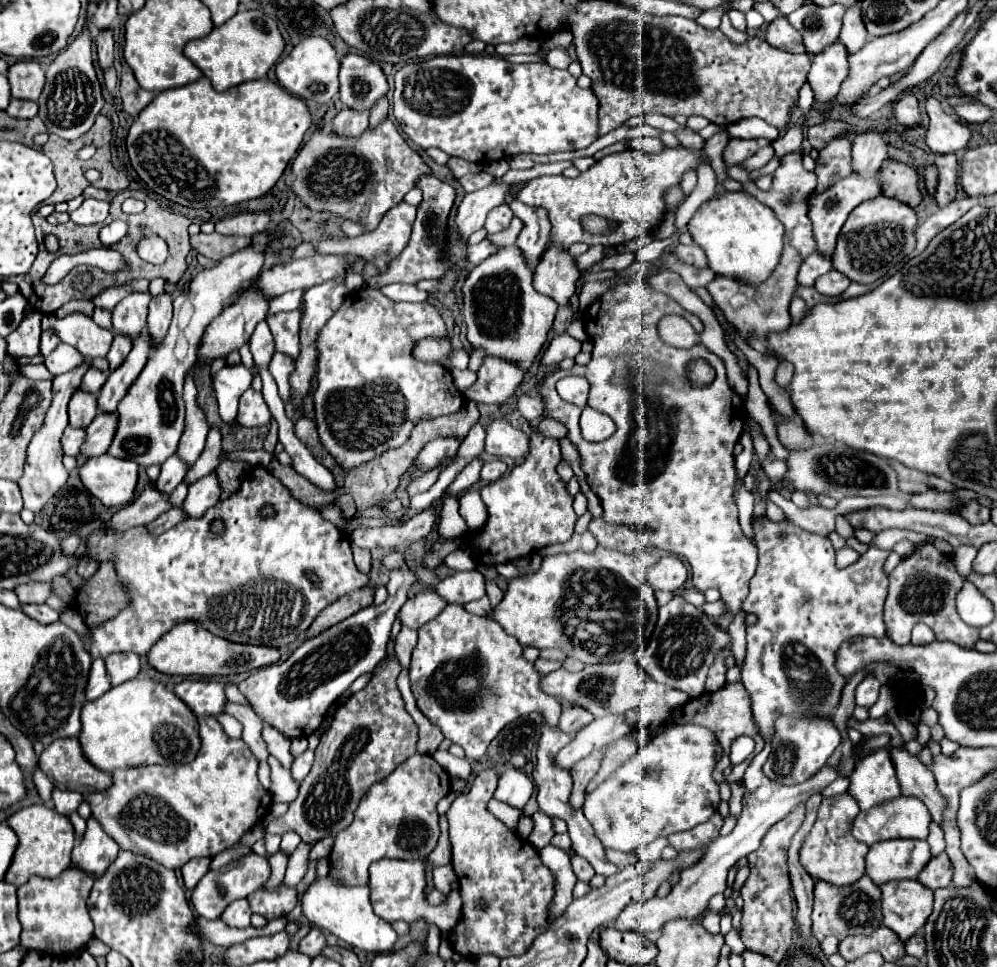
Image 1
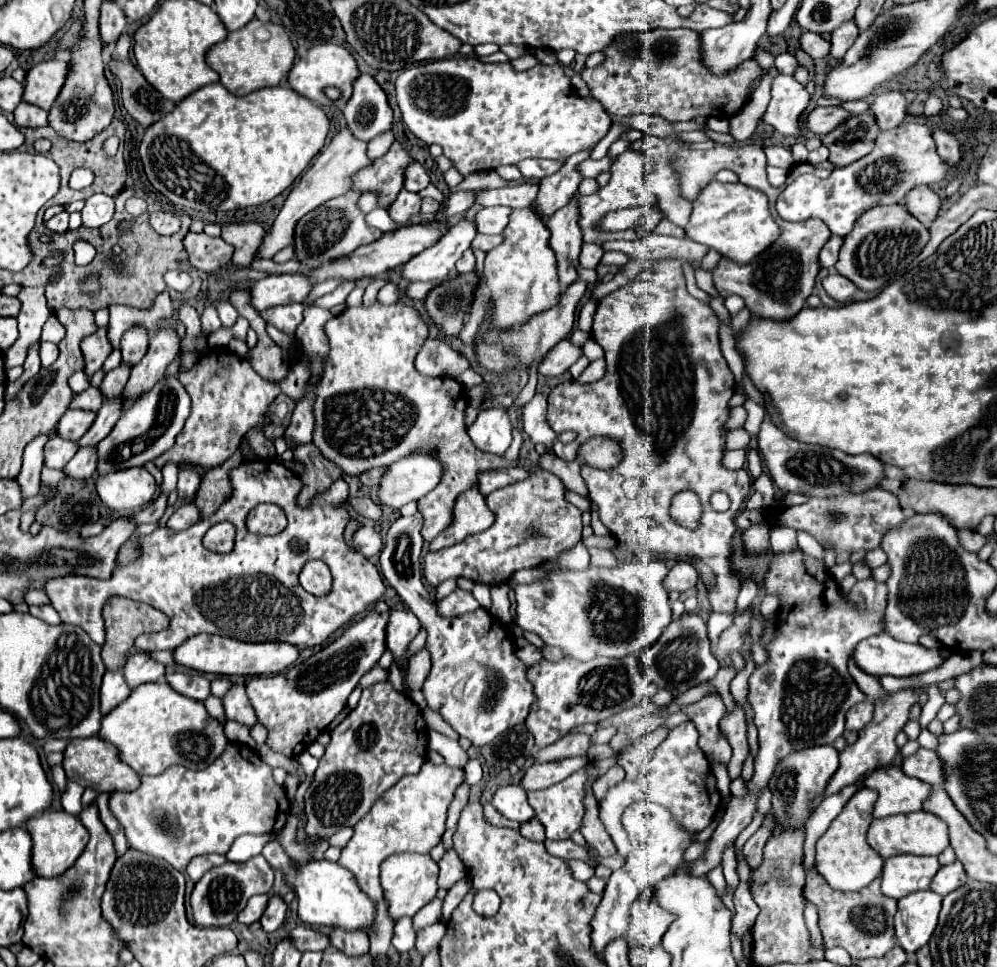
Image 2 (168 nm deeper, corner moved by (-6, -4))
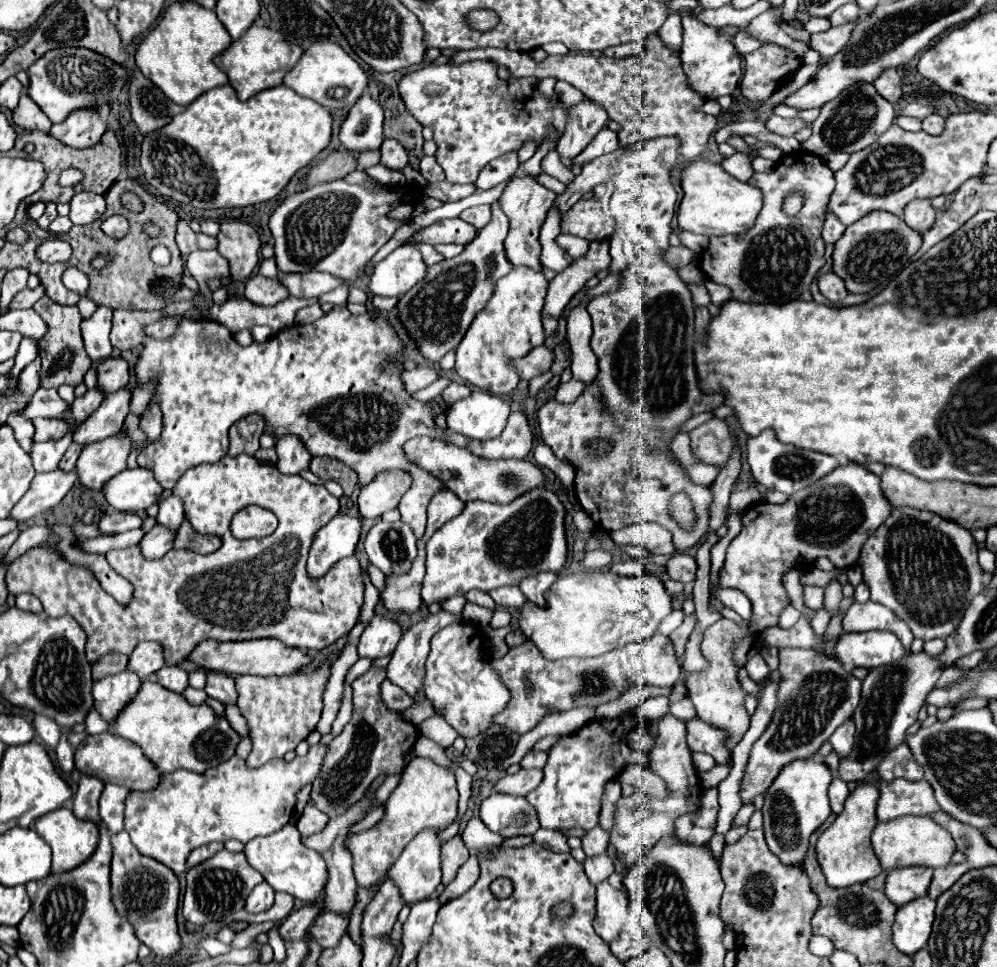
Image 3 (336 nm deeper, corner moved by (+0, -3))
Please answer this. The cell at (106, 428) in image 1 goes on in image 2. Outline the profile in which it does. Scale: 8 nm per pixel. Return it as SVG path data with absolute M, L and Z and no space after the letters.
M80 447L78 453L70 459L64 471L74 479L88 479L94 475L98 467L98 451L96 447Z

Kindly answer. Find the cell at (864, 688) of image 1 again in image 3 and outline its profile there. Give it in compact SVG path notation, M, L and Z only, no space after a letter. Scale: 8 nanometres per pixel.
M848 720L840 728L836 728L836 732L830 736L830 742L840 760L848 758L848 754L852 752L852 746L854 746L854 722Z

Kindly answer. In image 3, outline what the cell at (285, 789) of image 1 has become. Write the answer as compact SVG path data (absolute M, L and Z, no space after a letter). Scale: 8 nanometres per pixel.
M330 656L328 662L314 672L300 672L294 676L236 676L238 708L248 724L248 738L252 740L252 752L246 758L248 768L260 768L272 758L282 758L288 750L294 750L318 724L322 714L322 694L330 678L330 666L338 656Z

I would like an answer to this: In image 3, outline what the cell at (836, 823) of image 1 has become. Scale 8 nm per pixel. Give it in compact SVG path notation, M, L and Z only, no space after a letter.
M860 784L856 786L848 800L844 810L838 814L838 818L834 820L834 824L830 828L826 828L818 842L816 842L816 854L818 854L818 862L824 870L826 882L830 886L836 888L846 888L870 878L876 878L882 872L882 866L872 850L870 844L870 834L876 826L876 802L878 802L880 790L876 784Z

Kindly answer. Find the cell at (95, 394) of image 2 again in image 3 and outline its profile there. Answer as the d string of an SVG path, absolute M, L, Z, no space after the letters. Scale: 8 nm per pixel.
M40 388L30 404L24 408L24 416L28 420L34 420L38 416L60 416L62 412L68 412L68 404L58 396L56 390L46 390L46 388Z

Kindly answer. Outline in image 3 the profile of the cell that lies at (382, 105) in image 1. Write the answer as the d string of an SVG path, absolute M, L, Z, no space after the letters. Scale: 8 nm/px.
M374 150L374 152L362 152L362 154L358 156L358 166L356 166L356 170L358 170L358 172L364 172L364 170L376 166L378 162L380 162L380 152L378 152L378 150Z

